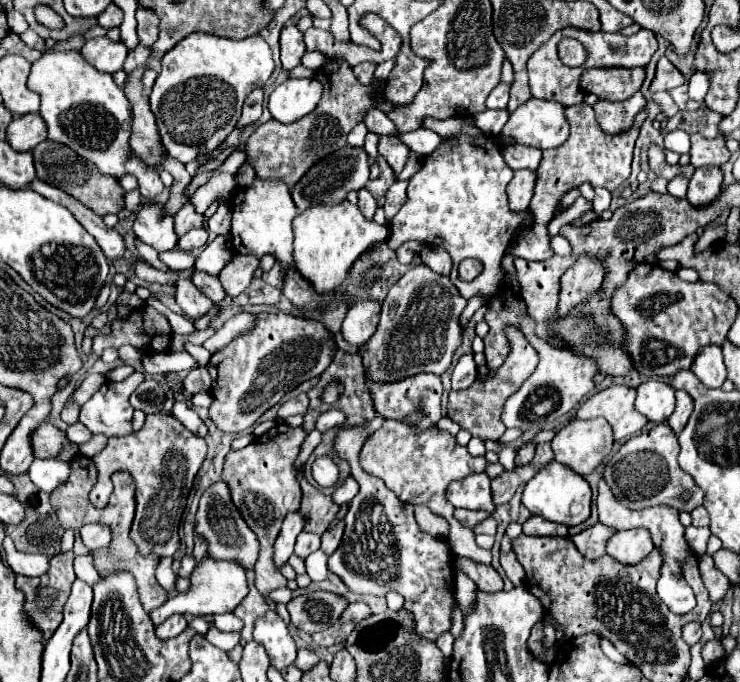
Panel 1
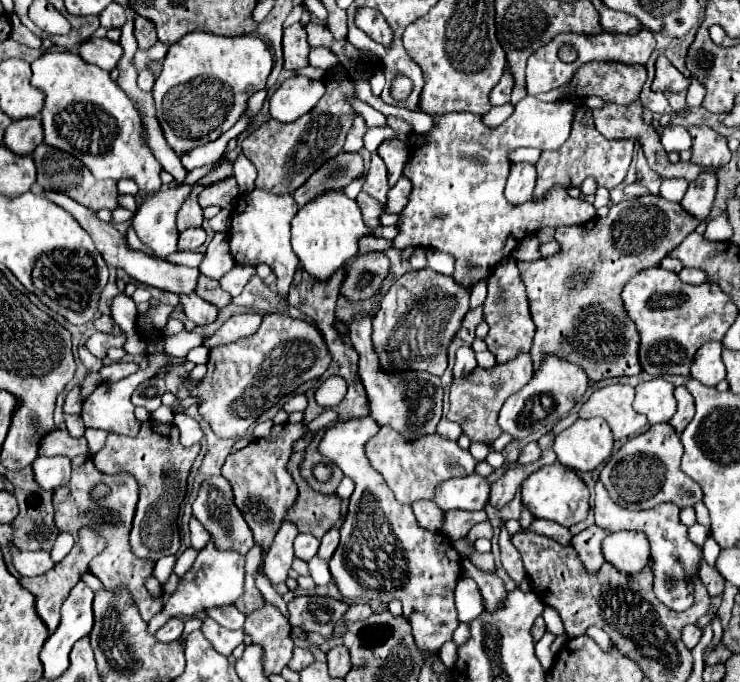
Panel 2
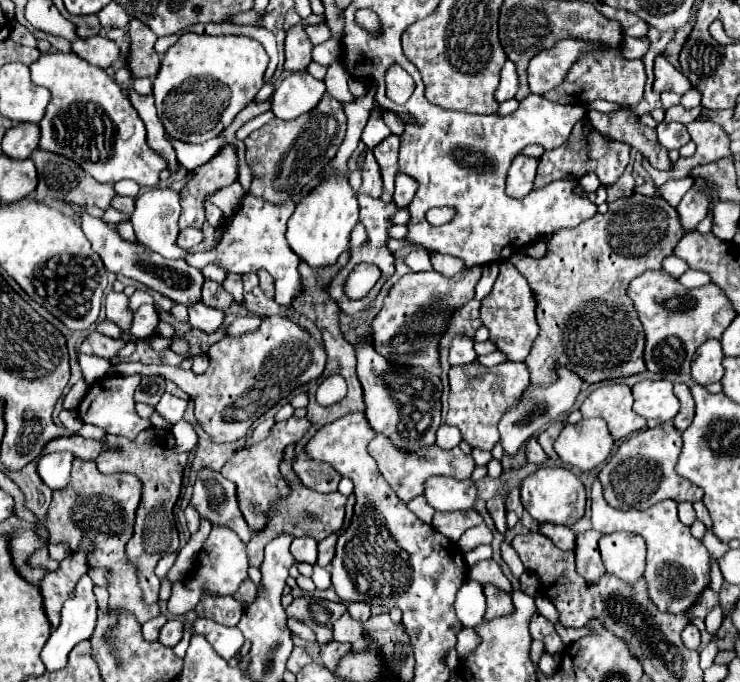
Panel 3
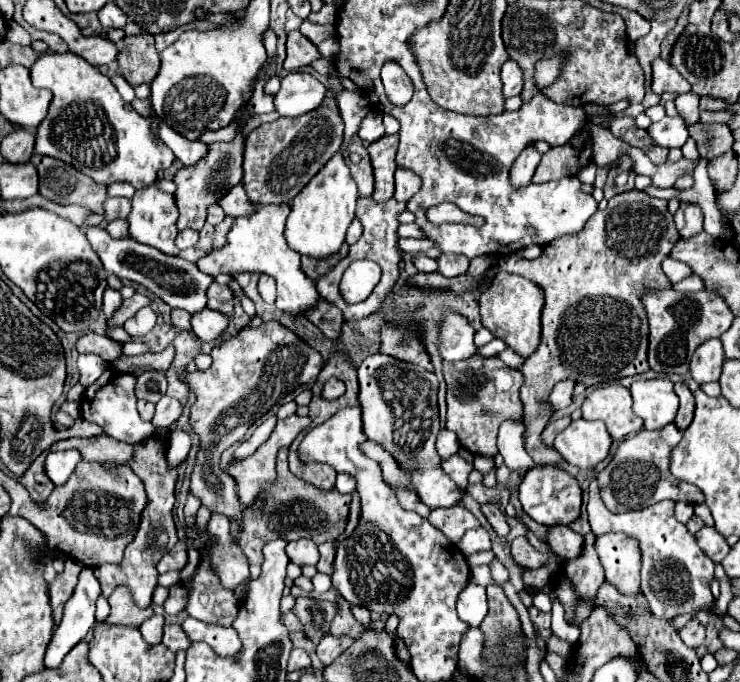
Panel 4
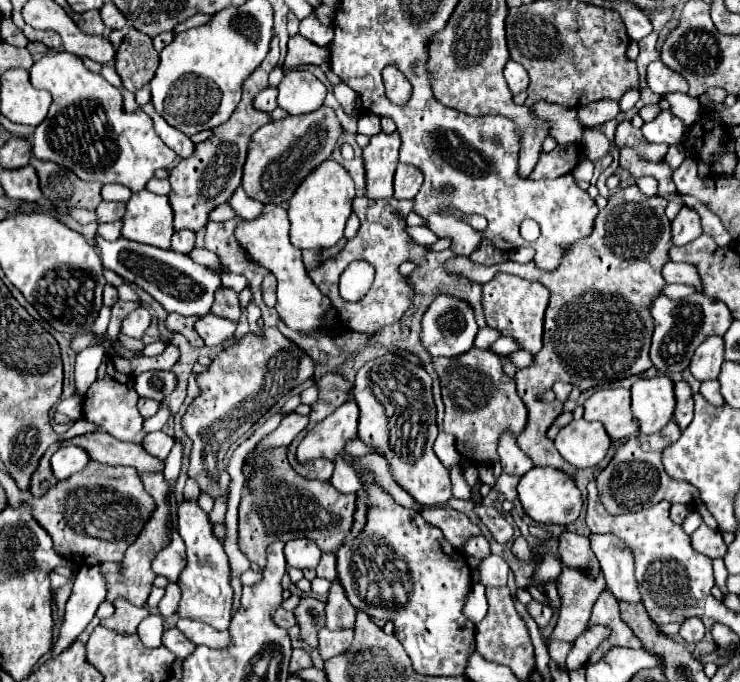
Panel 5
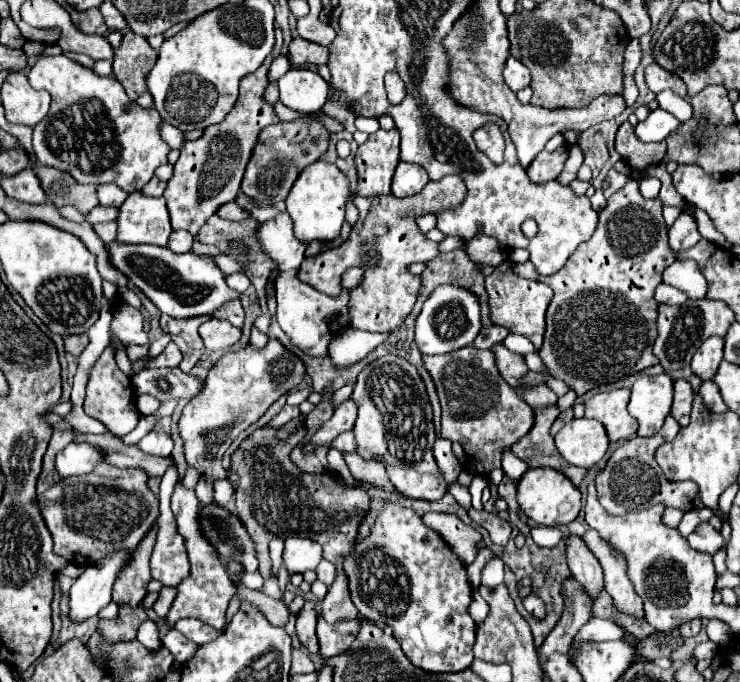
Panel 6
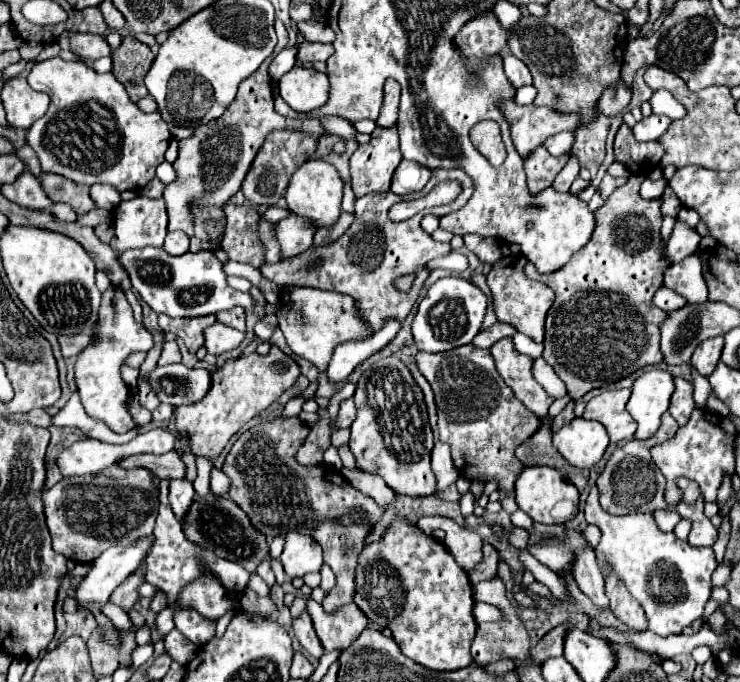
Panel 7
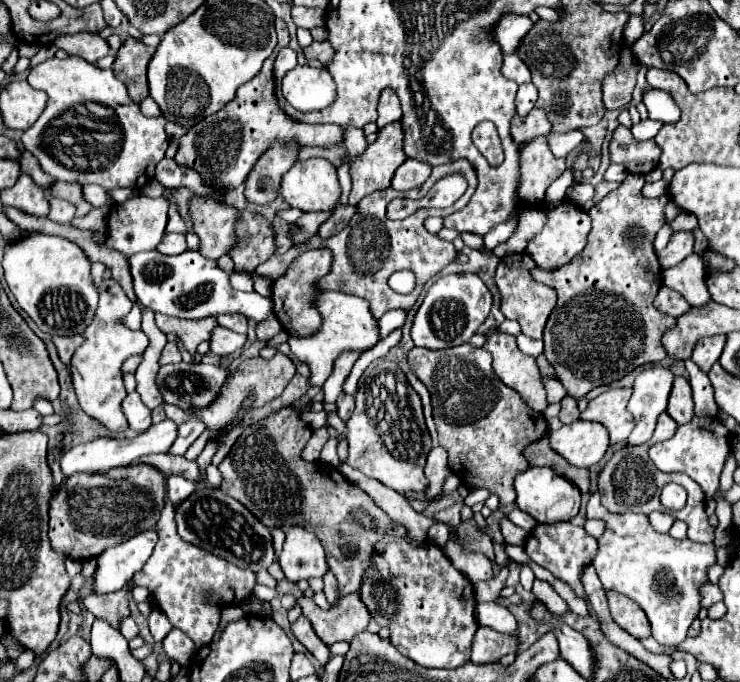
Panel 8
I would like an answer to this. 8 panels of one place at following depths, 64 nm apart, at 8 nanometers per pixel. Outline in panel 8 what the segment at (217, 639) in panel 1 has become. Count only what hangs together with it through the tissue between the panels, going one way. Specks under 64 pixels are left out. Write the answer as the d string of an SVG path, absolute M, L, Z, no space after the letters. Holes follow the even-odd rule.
M168 498L164 502L166 506L162 508L158 520L158 544L144 568L132 578L132 582L138 586L146 586L152 592L158 608L166 612L172 626L180 628L200 648L210 644L218 628L222 612L220 604L238 606L242 600L246 600L254 590L256 576L252 570L242 570L204 548L196 548L194 544L184 542L176 532L174 504ZM206 592L212 592L212 604L206 604Z

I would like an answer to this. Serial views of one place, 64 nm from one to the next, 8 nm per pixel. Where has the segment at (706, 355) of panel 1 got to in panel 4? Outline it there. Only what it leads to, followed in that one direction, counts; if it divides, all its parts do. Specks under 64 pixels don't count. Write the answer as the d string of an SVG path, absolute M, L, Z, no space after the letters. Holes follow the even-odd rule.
M712 338L696 348L690 360L690 374L698 384L714 382L720 378L722 362L724 362L722 342L718 338Z

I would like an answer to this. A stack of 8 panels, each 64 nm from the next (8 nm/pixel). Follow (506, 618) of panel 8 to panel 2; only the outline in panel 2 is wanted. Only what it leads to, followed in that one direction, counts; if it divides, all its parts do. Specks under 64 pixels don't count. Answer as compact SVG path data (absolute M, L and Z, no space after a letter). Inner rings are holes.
M460 576L460 584L456 584L456 608L458 608L458 620L466 624L484 610L482 594L472 578Z

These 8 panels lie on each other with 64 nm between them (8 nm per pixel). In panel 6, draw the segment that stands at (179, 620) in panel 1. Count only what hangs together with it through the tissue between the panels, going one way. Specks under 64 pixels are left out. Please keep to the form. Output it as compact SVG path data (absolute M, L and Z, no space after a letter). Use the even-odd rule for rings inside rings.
M172 628L164 638L162 644L172 652L172 656L176 658L178 664L184 664L186 660L190 660L196 652L196 644L192 644L192 640L188 640L184 634L180 634L176 628Z

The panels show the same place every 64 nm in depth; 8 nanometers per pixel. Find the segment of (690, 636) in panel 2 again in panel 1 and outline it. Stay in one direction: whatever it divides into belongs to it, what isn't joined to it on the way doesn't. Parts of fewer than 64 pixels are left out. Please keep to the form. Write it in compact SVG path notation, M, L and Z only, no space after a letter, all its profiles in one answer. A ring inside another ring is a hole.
M691 622L686 624L682 630L682 638L686 644L690 647L694 646L697 642L700 641L702 637L702 628L700 623Z

